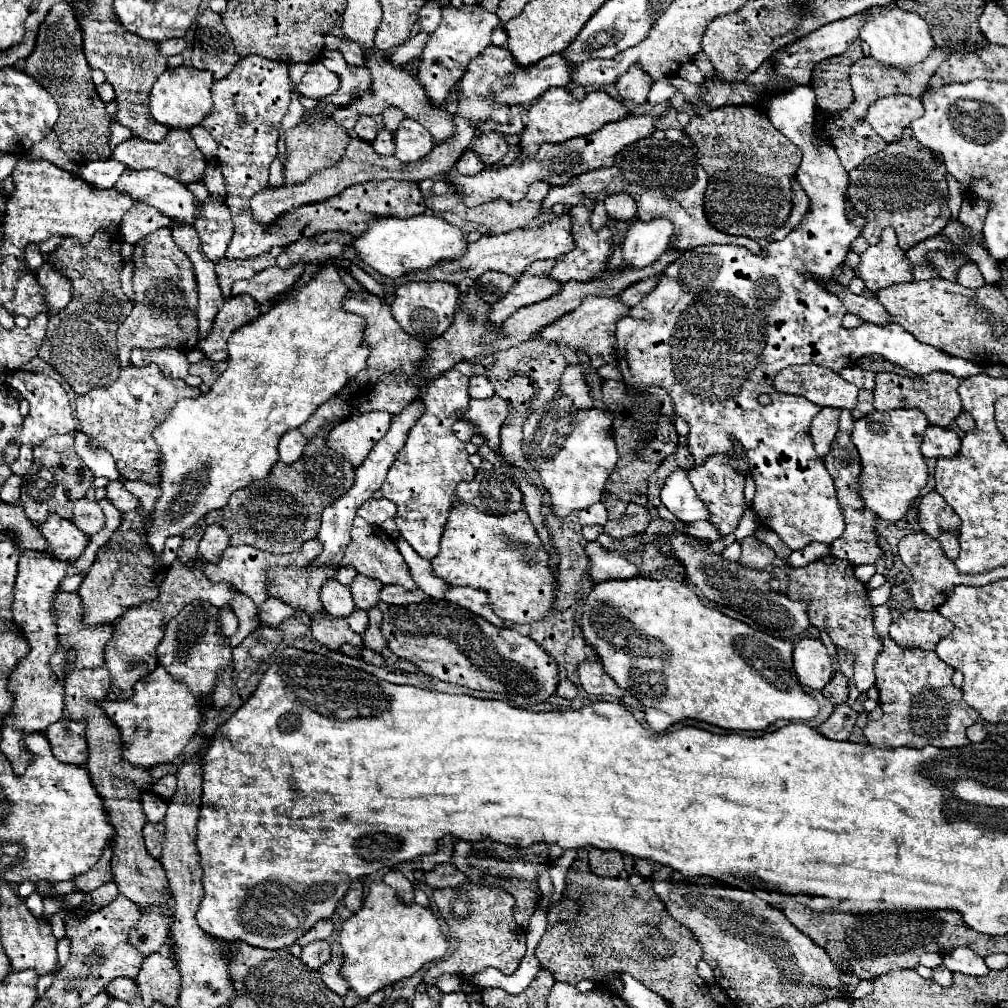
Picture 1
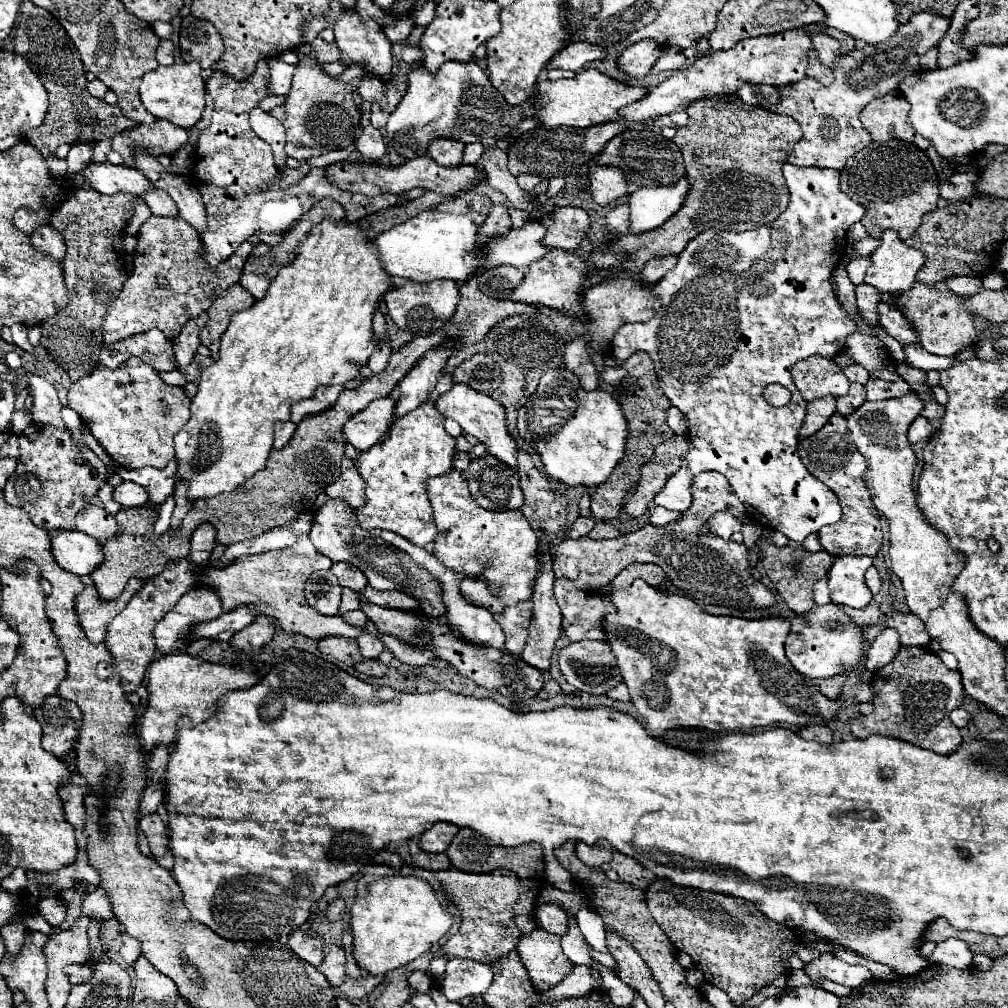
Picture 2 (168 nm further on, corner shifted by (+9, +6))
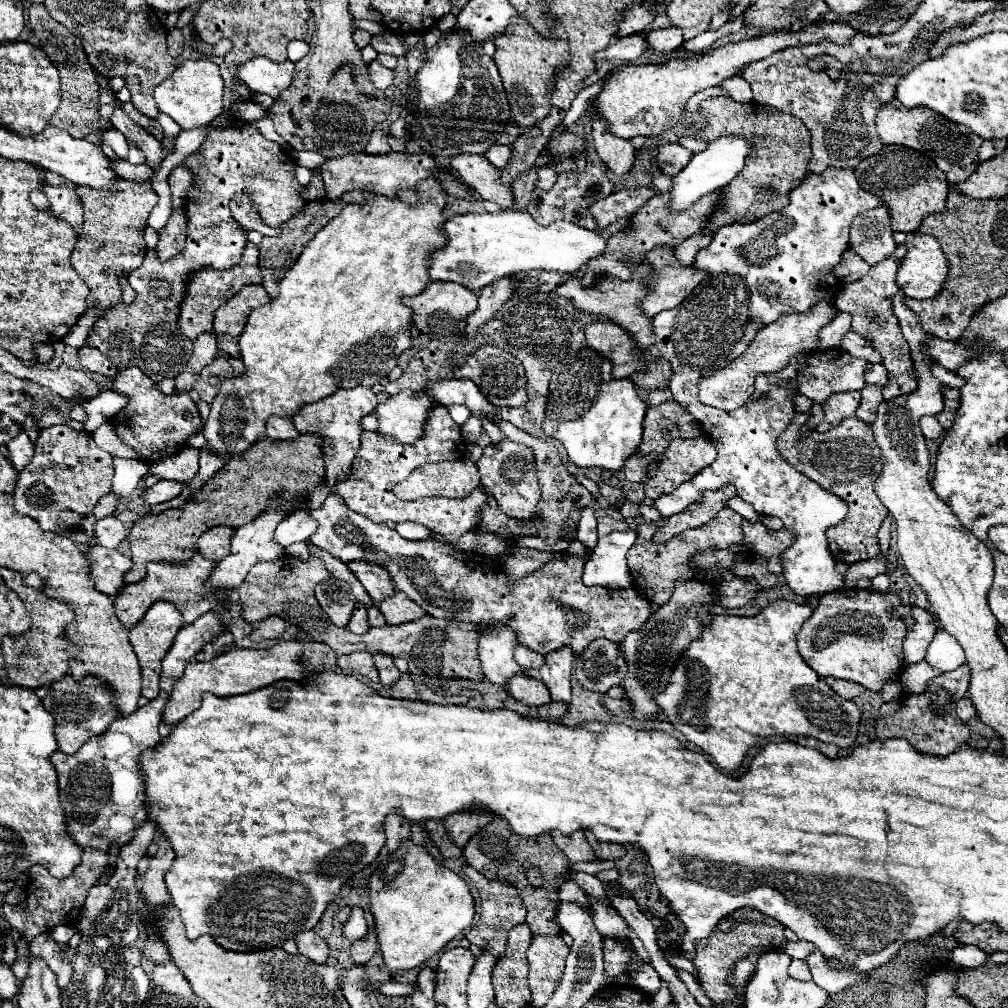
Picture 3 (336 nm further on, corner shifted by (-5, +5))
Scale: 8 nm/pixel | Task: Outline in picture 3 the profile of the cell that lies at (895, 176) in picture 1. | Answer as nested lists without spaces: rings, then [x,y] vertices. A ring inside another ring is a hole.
[[[884,145],[878,155],[860,161],[854,173],[866,191],[872,191],[888,205],[894,231],[912,233],[918,229],[924,215],[944,211],[950,185],[946,181],[946,175],[924,153],[900,145]]]

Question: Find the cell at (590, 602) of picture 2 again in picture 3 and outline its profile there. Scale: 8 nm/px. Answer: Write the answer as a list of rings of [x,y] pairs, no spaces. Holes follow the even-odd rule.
[[[330,493],[318,509],[310,509],[310,515],[318,523],[318,529],[310,539],[314,545],[344,563],[364,559],[386,567],[394,577],[396,589],[406,593],[428,615],[492,627],[510,627],[524,647],[542,655],[562,647],[570,647],[574,655],[580,655],[594,639],[620,643],[650,615],[650,601],[632,587],[586,587],[582,583],[582,559],[572,555],[554,553],[550,563],[540,567],[540,571],[532,571],[528,579],[508,583],[508,575],[504,575],[502,569],[472,569],[444,543],[434,539],[402,539],[394,529],[376,525],[364,515],[350,511],[336,493]]]

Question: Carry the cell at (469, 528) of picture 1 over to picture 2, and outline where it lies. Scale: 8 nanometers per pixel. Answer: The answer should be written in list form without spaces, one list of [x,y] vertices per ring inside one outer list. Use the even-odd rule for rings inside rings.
[[[458,470],[428,480],[428,498],[434,508],[438,536],[434,540],[434,556],[460,574],[484,580],[502,606],[514,606],[532,598],[532,582],[538,574],[538,538],[526,522],[522,510],[488,512],[480,508],[468,490],[468,482]]]

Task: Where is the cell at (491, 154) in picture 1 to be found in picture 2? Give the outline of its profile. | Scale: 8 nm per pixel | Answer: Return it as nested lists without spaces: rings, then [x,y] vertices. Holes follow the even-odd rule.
[[[490,146],[484,150],[482,158],[480,158],[480,164],[486,168],[488,172],[488,184],[502,192],[512,206],[516,206],[518,210],[532,210],[532,198],[526,198],[524,192],[520,190],[520,186],[516,184],[516,178],[508,172],[508,158],[506,158],[506,152],[496,148],[496,146]]]

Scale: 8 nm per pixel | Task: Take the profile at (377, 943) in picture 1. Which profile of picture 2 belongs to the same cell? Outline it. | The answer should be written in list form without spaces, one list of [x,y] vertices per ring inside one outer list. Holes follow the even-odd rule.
[[[366,874],[358,880],[358,896],[350,908],[350,928],[354,936],[352,954],[360,970],[382,976],[390,970],[406,966],[420,954],[428,952],[450,926],[452,916],[444,912],[426,880],[402,874]]]

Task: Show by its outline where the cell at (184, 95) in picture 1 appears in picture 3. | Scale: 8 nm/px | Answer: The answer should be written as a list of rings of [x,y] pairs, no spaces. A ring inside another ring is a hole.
[[[208,59],[182,61],[176,67],[176,71],[154,89],[154,99],[158,109],[168,117],[172,117],[182,129],[206,127],[214,117],[218,117],[224,107],[222,95],[224,95],[224,83],[220,69]]]

